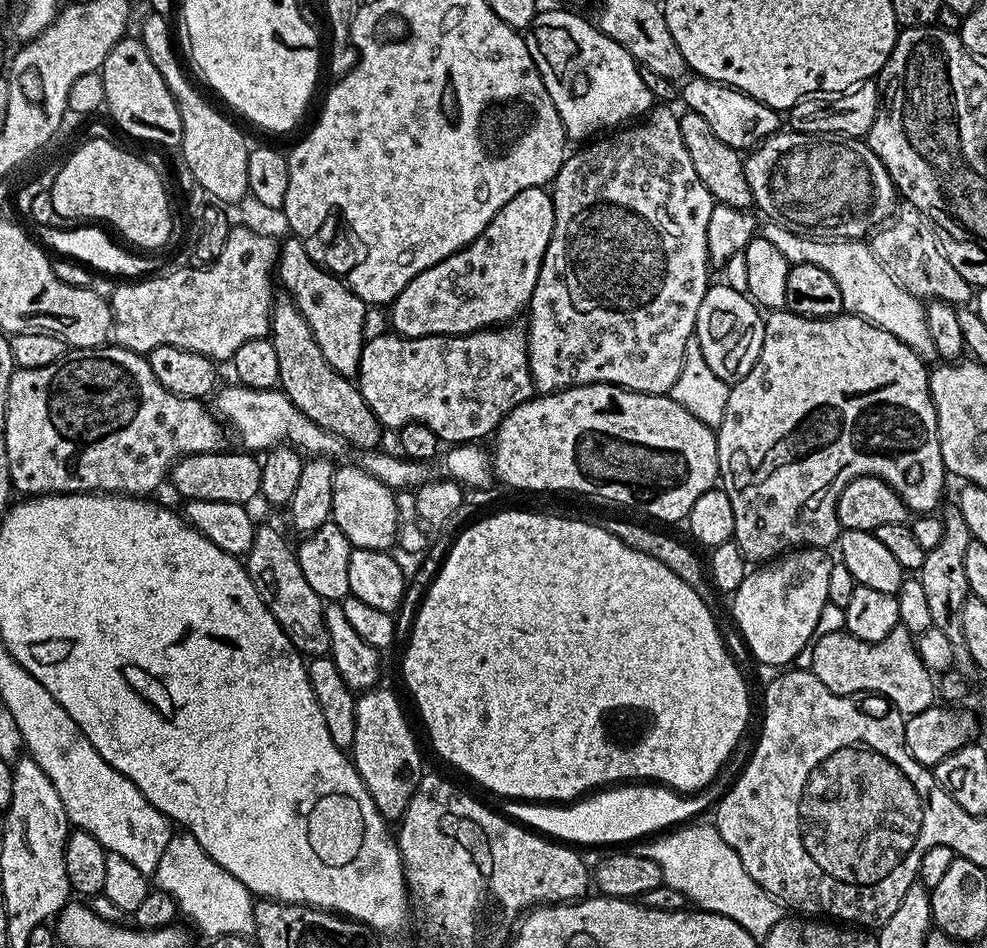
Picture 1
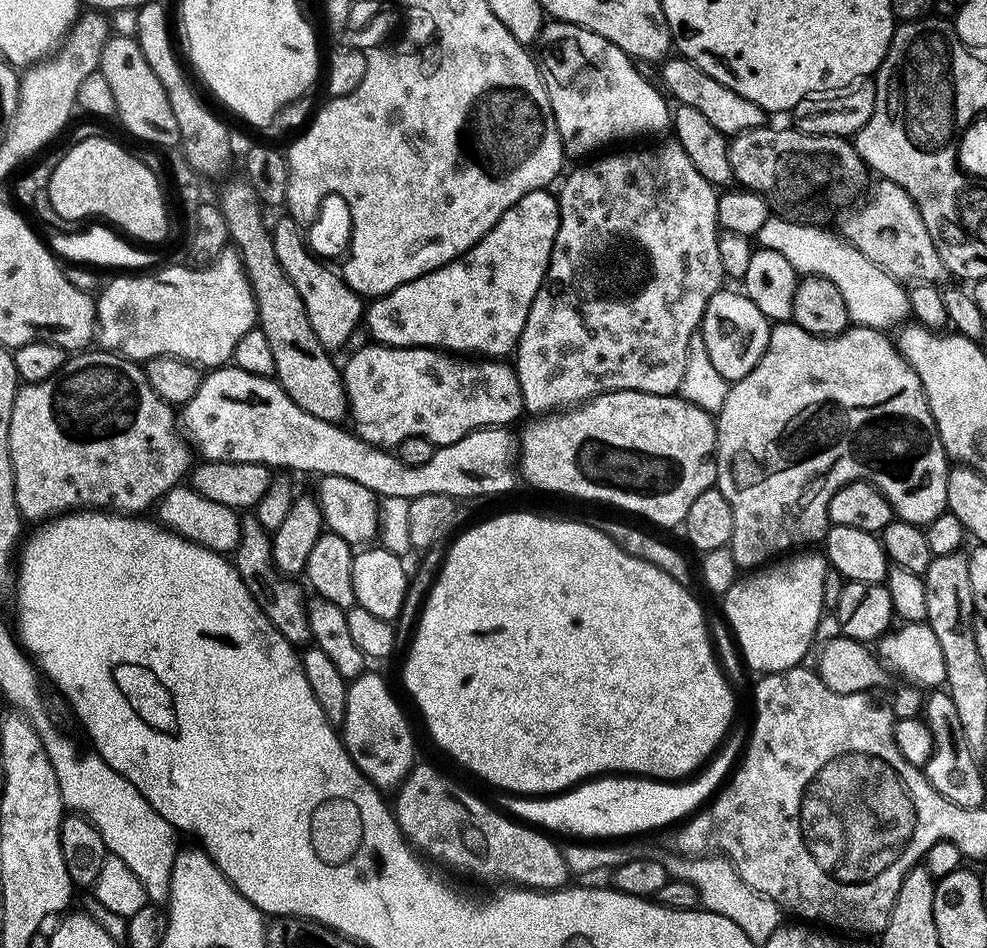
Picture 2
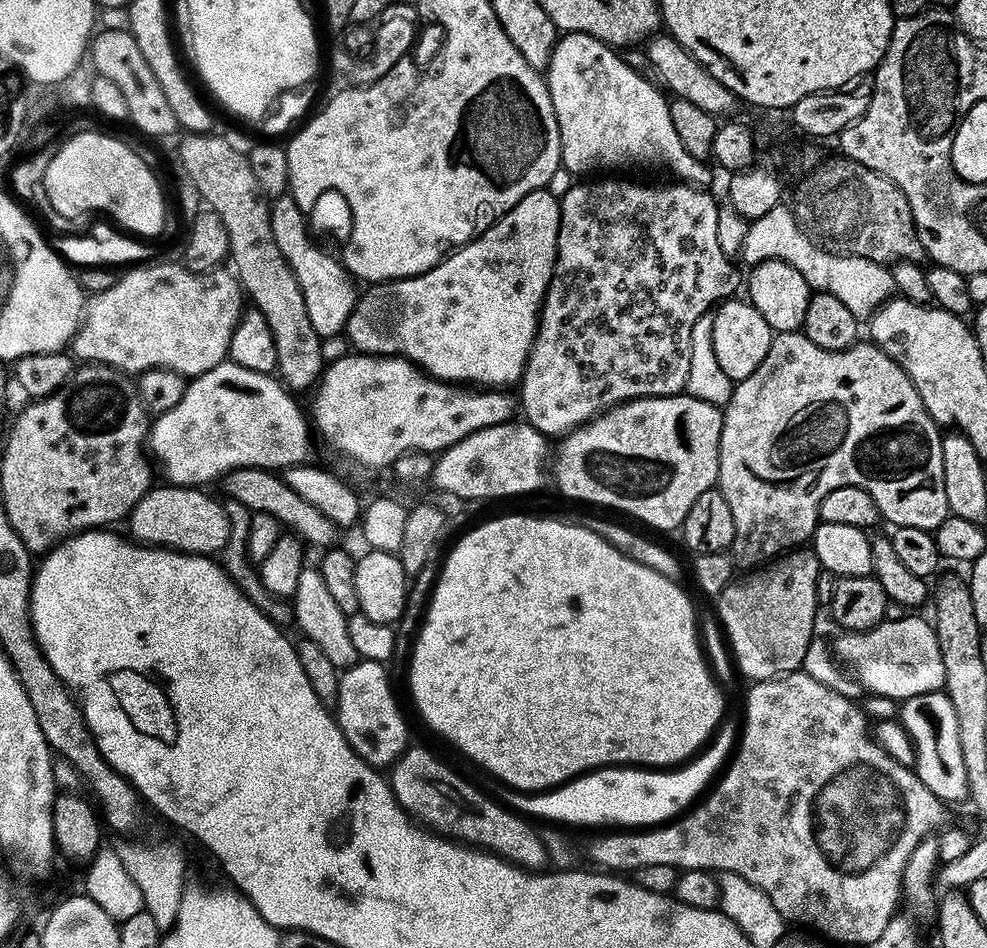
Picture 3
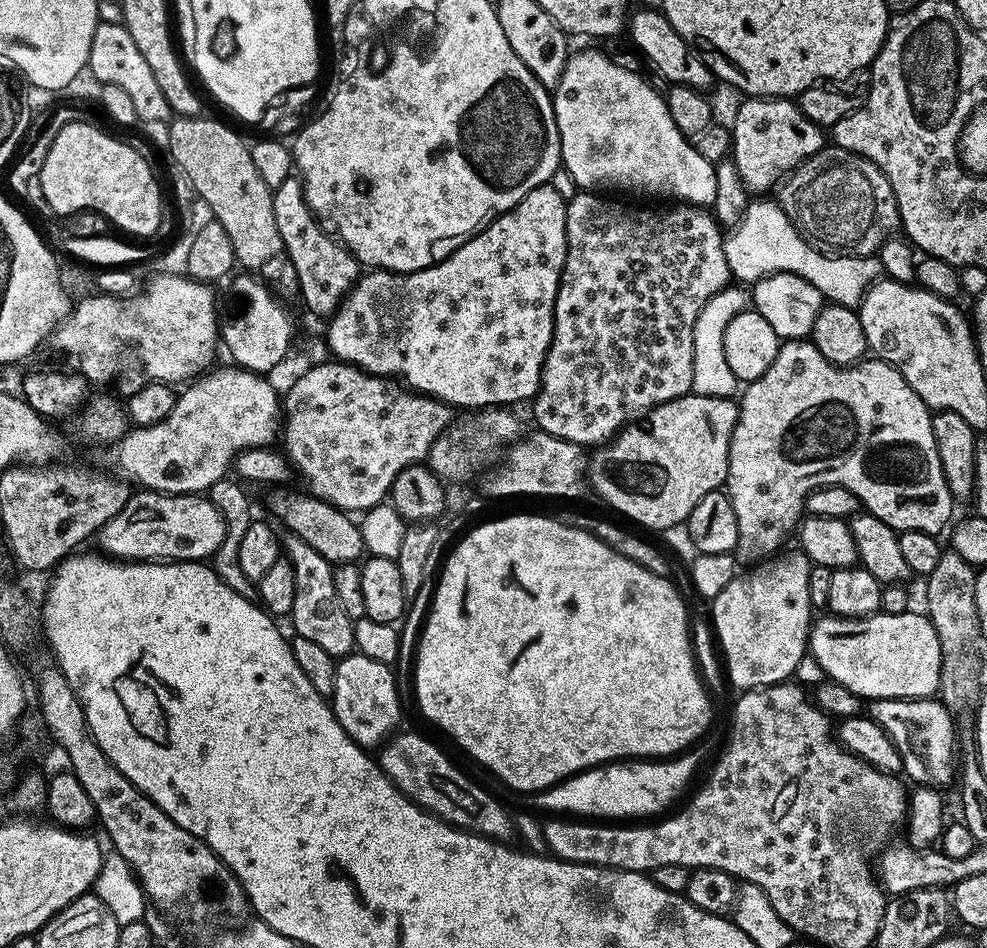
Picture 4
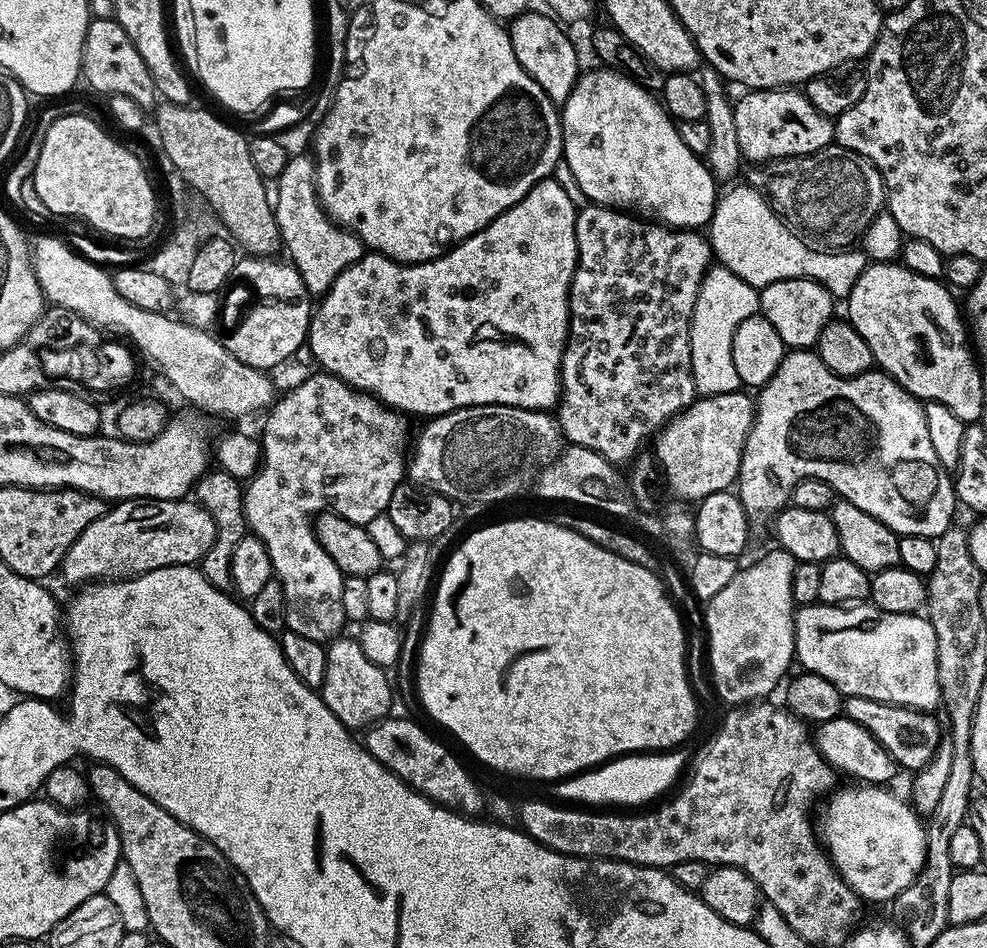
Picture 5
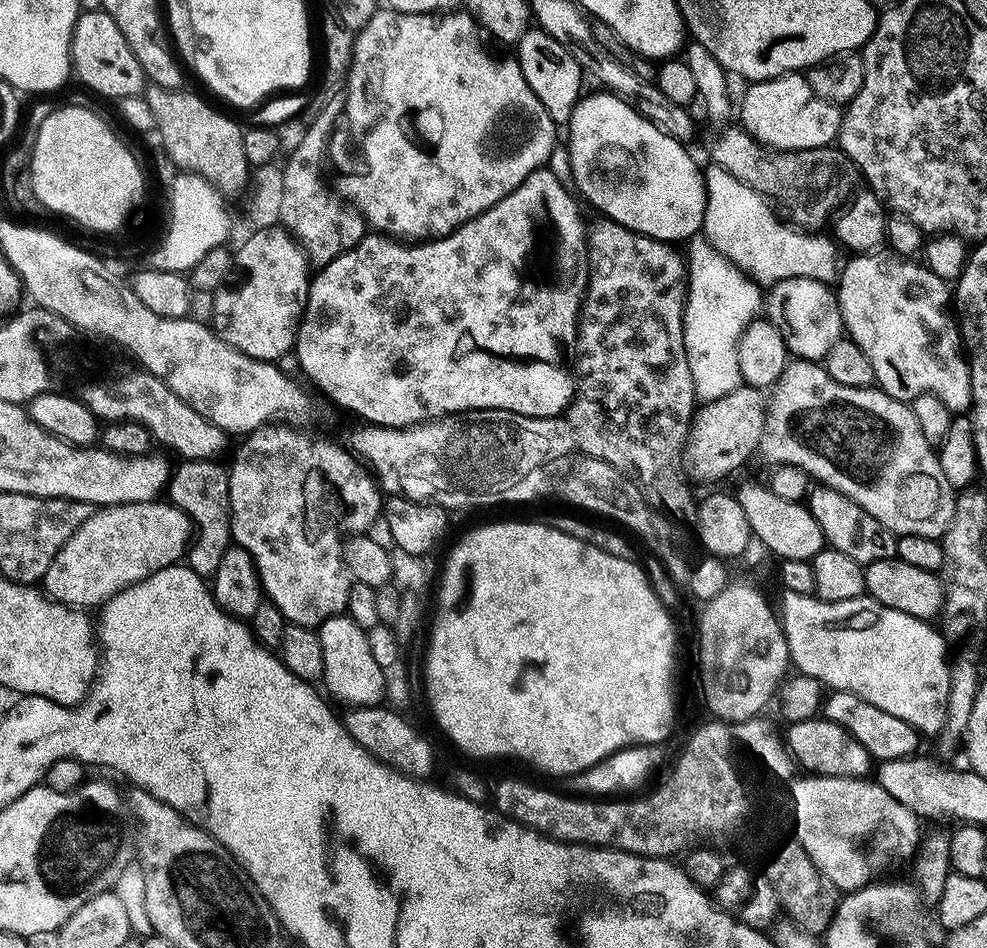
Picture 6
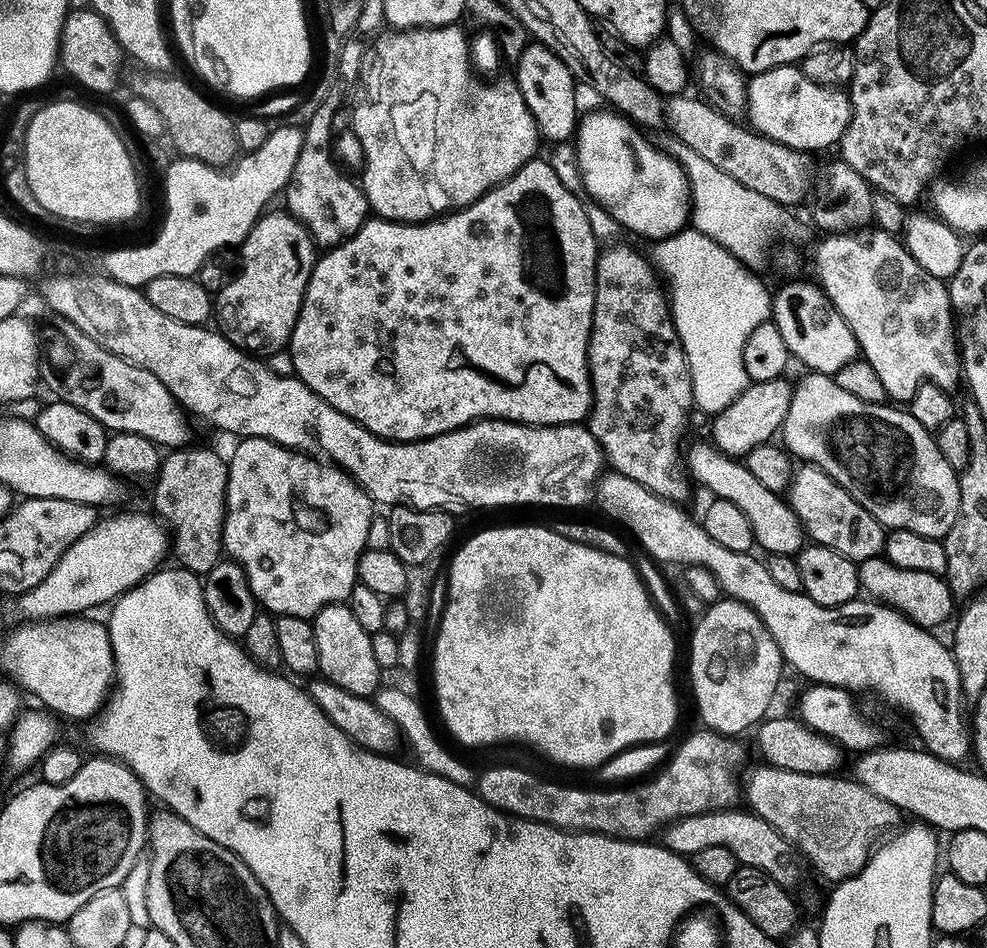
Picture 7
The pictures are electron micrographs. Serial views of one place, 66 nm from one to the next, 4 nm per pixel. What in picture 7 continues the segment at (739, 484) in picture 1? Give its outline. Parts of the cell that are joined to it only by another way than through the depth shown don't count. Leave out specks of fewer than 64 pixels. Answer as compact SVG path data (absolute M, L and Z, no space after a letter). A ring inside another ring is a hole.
M808 372L800 381L795 381L790 410L784 419L783 436L783 447L797 461L800 459L800 462L812 464L830 474L830 478L834 478L834 482L845 488L863 508L870 510L870 514L885 529L914 530L914 534L942 538L950 526L954 526L960 493L957 469L952 468L946 458L942 458L942 450L938 450L935 435L903 407L888 402L862 402L862 398L854 398L854 394L842 390L833 377L820 372Z

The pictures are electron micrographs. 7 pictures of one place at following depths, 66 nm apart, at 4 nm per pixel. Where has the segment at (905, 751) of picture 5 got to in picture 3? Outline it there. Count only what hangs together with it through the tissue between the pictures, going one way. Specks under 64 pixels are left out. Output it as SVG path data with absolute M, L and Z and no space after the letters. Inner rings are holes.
M941 690L911 696L899 705L898 719L916 748L917 778L940 800L967 801L968 783L966 765L962 763L962 745L958 742L958 718L954 718L954 706L948 693Z

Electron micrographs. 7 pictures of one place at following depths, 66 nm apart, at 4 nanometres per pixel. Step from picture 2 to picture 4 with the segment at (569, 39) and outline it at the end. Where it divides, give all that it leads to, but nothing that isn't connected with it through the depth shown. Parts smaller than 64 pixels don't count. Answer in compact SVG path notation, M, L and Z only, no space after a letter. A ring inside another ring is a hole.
M576 52L569 55L566 66L562 70L562 78L554 91L551 93L552 105L554 106L554 118L558 122L558 138L560 139L560 163L563 171L568 171L568 176L580 190L608 190L604 188L617 188L620 192L641 192L644 196L669 196L669 201L687 204L689 206L712 206L715 202L715 190L717 179L715 177L716 164L707 160L700 153L699 147L689 137L674 126L674 118L670 118L667 99L660 96L640 76L635 76L628 68L615 64L608 56L600 52Z

